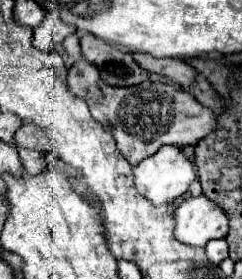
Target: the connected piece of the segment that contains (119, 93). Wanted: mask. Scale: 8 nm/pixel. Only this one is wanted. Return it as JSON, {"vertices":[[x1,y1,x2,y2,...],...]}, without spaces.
{"vertices":[[79,58,69,68,69,88,75,96,89,104,91,116,113,134,119,152,125,160,137,166,143,158,157,152,163,144,195,146,201,138,217,130,217,116,195,100,193,94,183,92,173,84,143,82,131,88,115,88,101,80,99,70,85,58]]}

